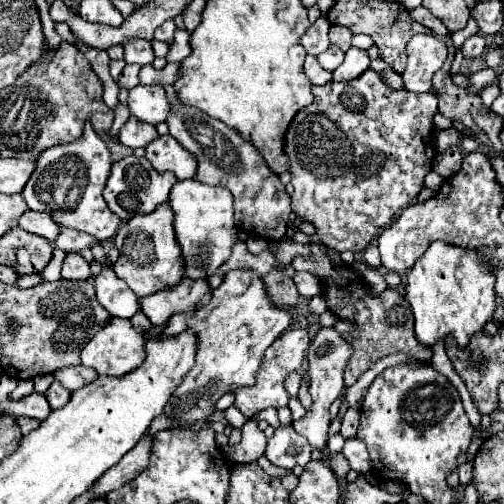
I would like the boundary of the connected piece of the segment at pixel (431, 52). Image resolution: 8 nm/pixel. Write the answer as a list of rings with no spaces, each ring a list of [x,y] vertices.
[[[415,34],[407,44],[407,66],[401,77],[408,91],[422,93],[432,89],[432,75],[448,56],[446,44],[435,38],[432,35]]]

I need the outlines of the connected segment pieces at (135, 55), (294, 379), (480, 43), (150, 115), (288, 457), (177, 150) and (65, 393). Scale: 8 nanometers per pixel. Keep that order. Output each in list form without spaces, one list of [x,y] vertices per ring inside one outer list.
[[[128,39],[124,43],[124,61],[126,63],[138,63],[138,65],[146,65],[154,61],[154,51],[150,41],[144,39]]]
[[[296,372],[291,373],[286,378],[284,386],[291,396],[298,397],[299,388],[301,386],[301,376]]]
[[[474,33],[472,37],[468,37],[468,39],[464,41],[462,53],[464,53],[464,57],[468,57],[468,59],[470,59],[470,57],[478,57],[478,55],[482,55],[484,47],[486,47],[484,35],[482,35],[482,33]]]
[[[162,85],[132,87],[128,97],[128,107],[134,117],[152,125],[166,121],[166,117],[170,115],[170,103],[166,99],[166,91]]]
[[[282,425],[274,431],[272,439],[268,439],[264,457],[284,469],[292,469],[296,465],[304,467],[310,461],[310,443],[292,427]]]
[[[170,135],[154,139],[146,147],[146,159],[156,171],[172,171],[176,179],[192,179],[196,173],[194,159]]]
[[[54,381],[44,395],[46,395],[46,399],[48,399],[48,403],[50,403],[52,409],[64,407],[68,403],[68,399],[70,399],[70,391],[66,387],[62,387],[58,381]]]

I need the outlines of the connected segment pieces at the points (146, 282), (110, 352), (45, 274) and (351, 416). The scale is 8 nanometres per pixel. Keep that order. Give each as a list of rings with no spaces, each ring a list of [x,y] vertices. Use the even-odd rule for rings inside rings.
[[[168,203],[158,205],[152,213],[142,213],[122,223],[114,239],[120,251],[120,259],[114,263],[114,271],[138,297],[168,285],[176,285],[182,279],[182,259],[178,257],[178,243],[174,241],[172,213]]]
[[[112,317],[104,329],[100,329],[98,335],[94,335],[86,347],[82,349],[82,365],[92,367],[98,371],[98,375],[126,375],[144,361],[144,335],[138,333],[128,319]]]
[[[54,249],[54,257],[52,257],[52,261],[48,263],[48,267],[40,273],[40,277],[42,277],[42,281],[56,281],[56,279],[60,279],[60,265],[62,265],[62,257],[66,255],[66,251],[62,251],[62,249]]]
[[[348,409],[348,411],[346,411],[346,415],[342,417],[342,429],[340,429],[340,435],[342,435],[344,439],[356,437],[356,431],[358,431],[358,419],[360,419],[358,409]]]

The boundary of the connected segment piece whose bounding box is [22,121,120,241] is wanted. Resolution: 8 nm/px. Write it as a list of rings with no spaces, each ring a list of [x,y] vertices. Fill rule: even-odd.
[[[86,121],[80,139],[48,147],[36,157],[36,169],[30,175],[30,181],[24,185],[22,197],[32,211],[48,213],[58,225],[90,233],[98,241],[110,239],[120,225],[120,217],[110,211],[102,197],[112,163],[114,161],[106,141],[94,131],[92,123]]]

